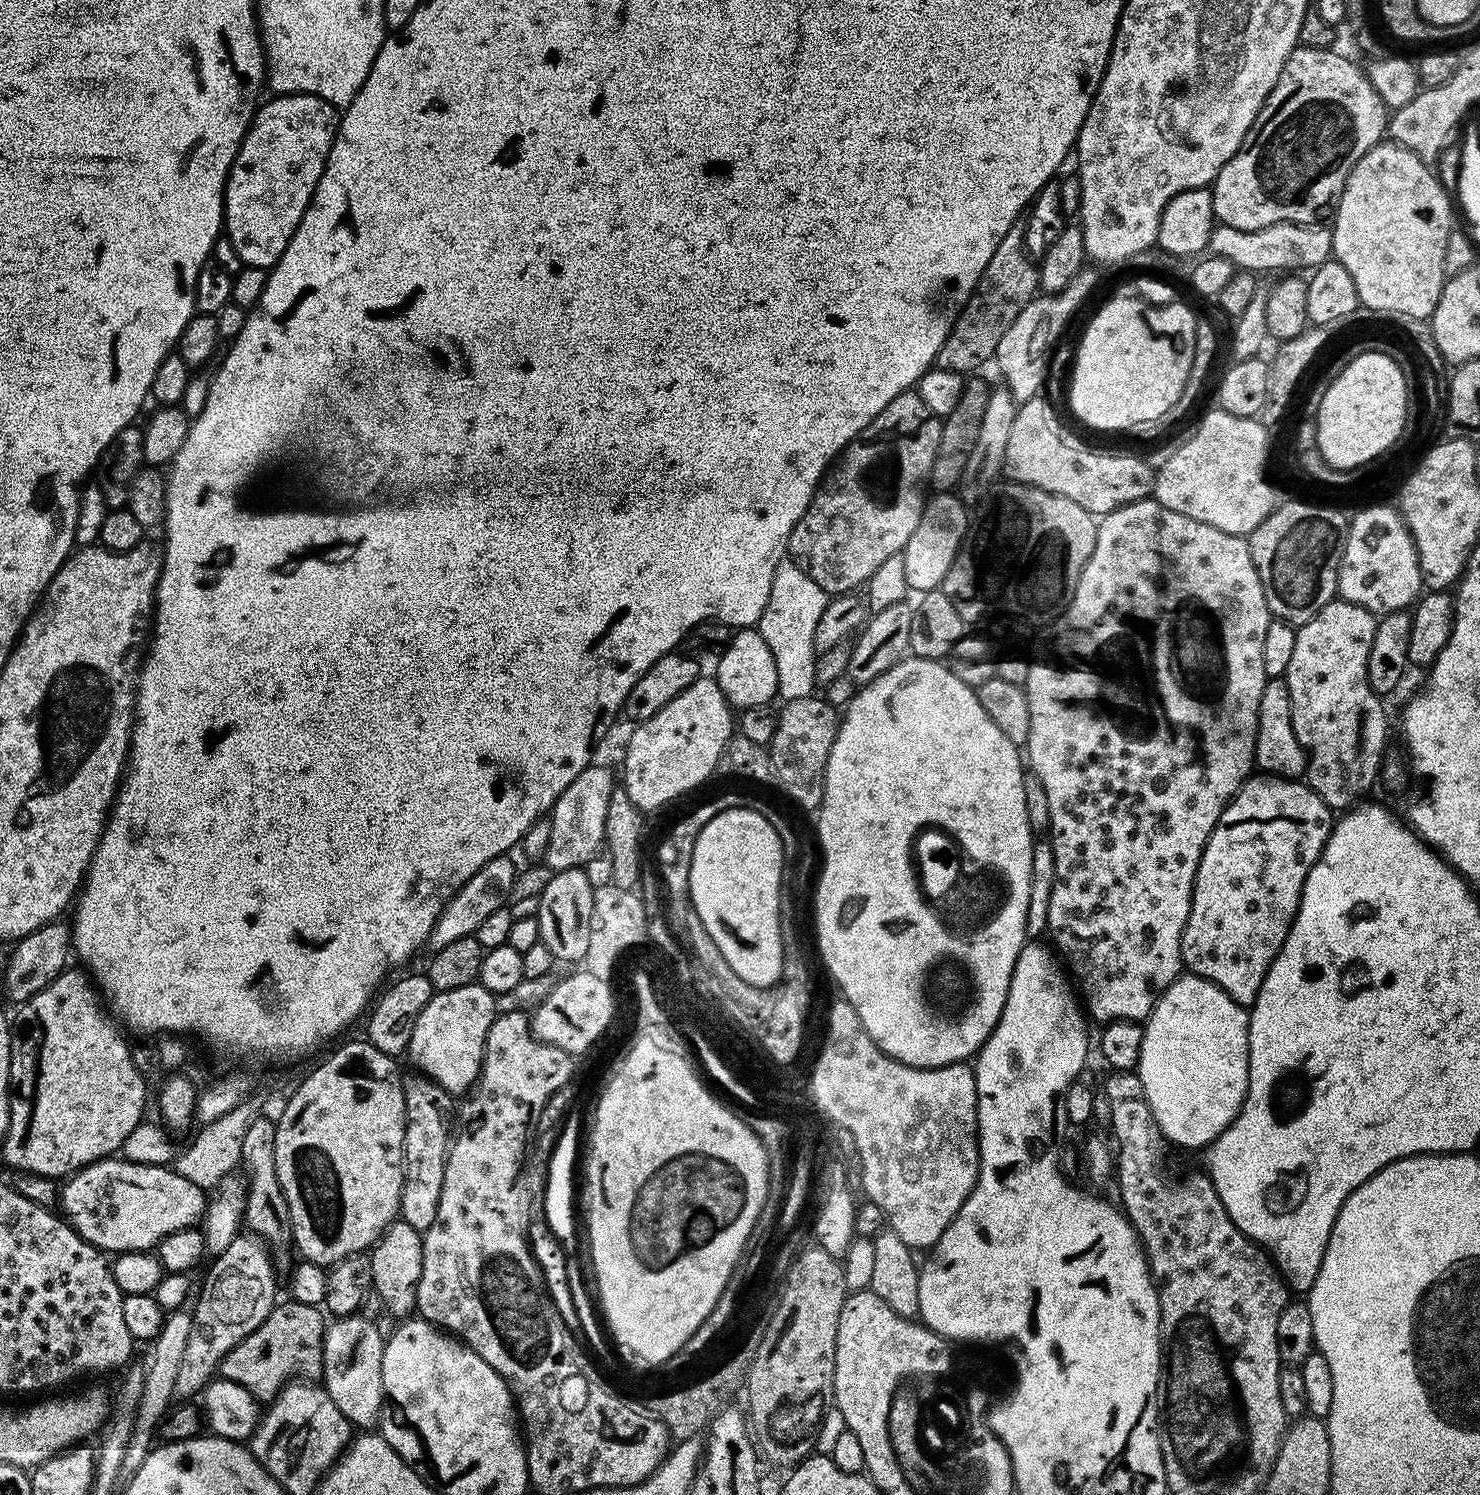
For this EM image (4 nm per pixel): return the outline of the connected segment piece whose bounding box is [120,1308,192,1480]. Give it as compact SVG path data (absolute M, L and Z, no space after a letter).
M184 1308L169 1313L164 1321L158 1337L158 1356L154 1360L152 1372L150 1368L150 1373L145 1379L142 1398L139 1400L138 1410L136 1411L134 1430L131 1432L130 1442L127 1444L126 1455L122 1458L121 1479L131 1479L134 1473L141 1468L141 1464L148 1457L148 1453L151 1452L154 1442L152 1436L154 1440L159 1424L169 1411L170 1398L175 1397L174 1381L178 1376L179 1363L182 1362L182 1352L185 1350L186 1338L189 1337L191 1325L192 1313Z

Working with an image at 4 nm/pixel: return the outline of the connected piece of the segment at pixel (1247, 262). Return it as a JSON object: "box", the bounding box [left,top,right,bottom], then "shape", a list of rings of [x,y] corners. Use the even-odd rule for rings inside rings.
{"box":[1207,223,1332,274],"shape":[[[1217,223],[1208,239],[1207,251],[1229,260],[1233,269],[1255,274],[1300,270],[1296,268],[1311,270],[1326,263],[1332,256],[1332,230],[1320,224],[1275,224],[1257,232],[1247,232]]]}

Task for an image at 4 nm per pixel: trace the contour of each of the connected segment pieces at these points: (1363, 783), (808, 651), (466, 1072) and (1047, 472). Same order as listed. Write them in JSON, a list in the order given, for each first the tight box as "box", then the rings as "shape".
[{"box":[1286,600,1388,810],"shape":[[[1331,600],[1310,622],[1296,628],[1294,655],[1286,673],[1292,707],[1292,725],[1298,742],[1304,748],[1306,757],[1306,783],[1313,788],[1333,810],[1348,810],[1377,783],[1380,766],[1386,755],[1384,743],[1388,740],[1388,720],[1384,717],[1381,697],[1368,681],[1368,659],[1370,646],[1378,620],[1373,612],[1349,600]]]},{"box":[758,558,830,702],"shape":[[[785,558],[774,570],[774,582],[770,586],[770,598],[766,610],[762,610],[758,630],[774,654],[774,666],[778,666],[778,696],[787,702],[813,695],[815,689],[815,662],[818,655],[814,646],[814,630],[822,610],[826,610],[830,596],[825,593],[814,578]]]},{"box":[407,982,497,1093],"shape":[[[478,982],[458,986],[458,990],[436,992],[426,1010],[418,1014],[414,1034],[408,1043],[407,1059],[412,1059],[417,1073],[427,1076],[448,1092],[467,1093],[480,1079],[486,1034],[497,1015],[496,996]]]},{"box":[1004,395,1156,514],"shape":[[[1036,395],[1017,407],[1004,464],[1009,481],[1065,496],[1093,514],[1107,514],[1153,495],[1156,482],[1153,465],[1136,456],[1080,448],[1079,442],[1060,425],[1051,402],[1043,398]]]}]

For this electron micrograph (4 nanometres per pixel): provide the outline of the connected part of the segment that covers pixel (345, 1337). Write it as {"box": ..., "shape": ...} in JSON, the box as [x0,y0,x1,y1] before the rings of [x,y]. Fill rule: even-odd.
{"box":[322,1314,386,1430],"shape":[[[359,1314],[333,1319],[324,1330],[324,1374],[322,1386],[348,1423],[360,1430],[377,1423],[386,1403],[382,1386],[382,1354],[385,1337],[373,1321]]]}

